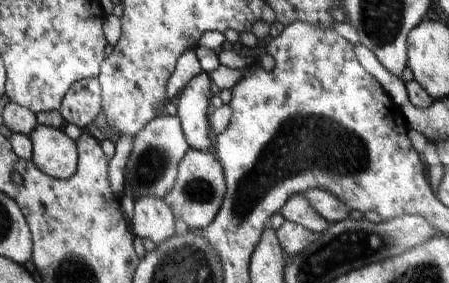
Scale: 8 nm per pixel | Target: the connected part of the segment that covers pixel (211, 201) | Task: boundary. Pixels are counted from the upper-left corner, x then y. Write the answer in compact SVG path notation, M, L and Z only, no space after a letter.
M189 149L178 164L178 177L171 192L162 199L175 218L179 217L189 229L202 231L219 214L226 193L226 178L221 163L209 152Z

